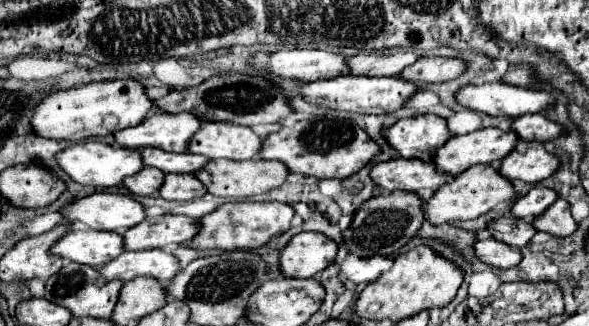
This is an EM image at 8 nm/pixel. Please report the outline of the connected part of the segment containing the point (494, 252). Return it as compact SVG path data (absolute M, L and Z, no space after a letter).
M477 239L473 243L473 249L475 249L475 257L489 267L511 269L511 267L519 265L519 261L521 261L519 251L511 249L509 245L503 245L501 241L495 241L495 239Z

